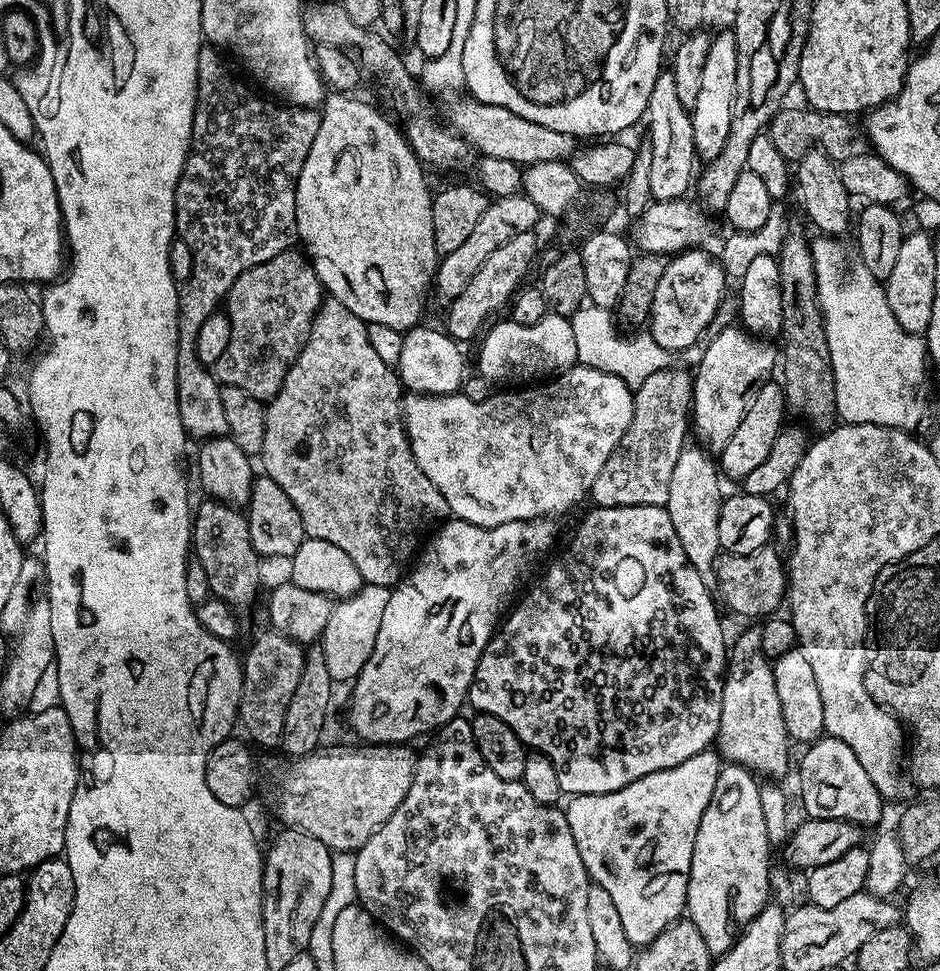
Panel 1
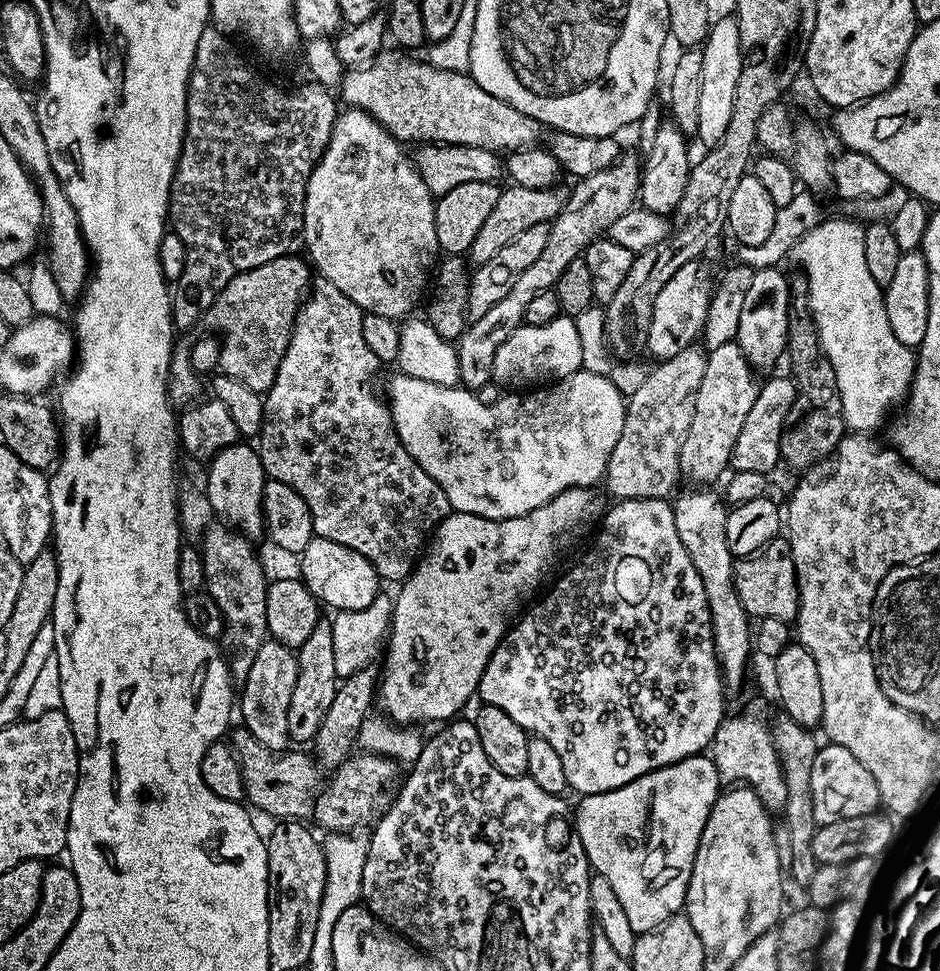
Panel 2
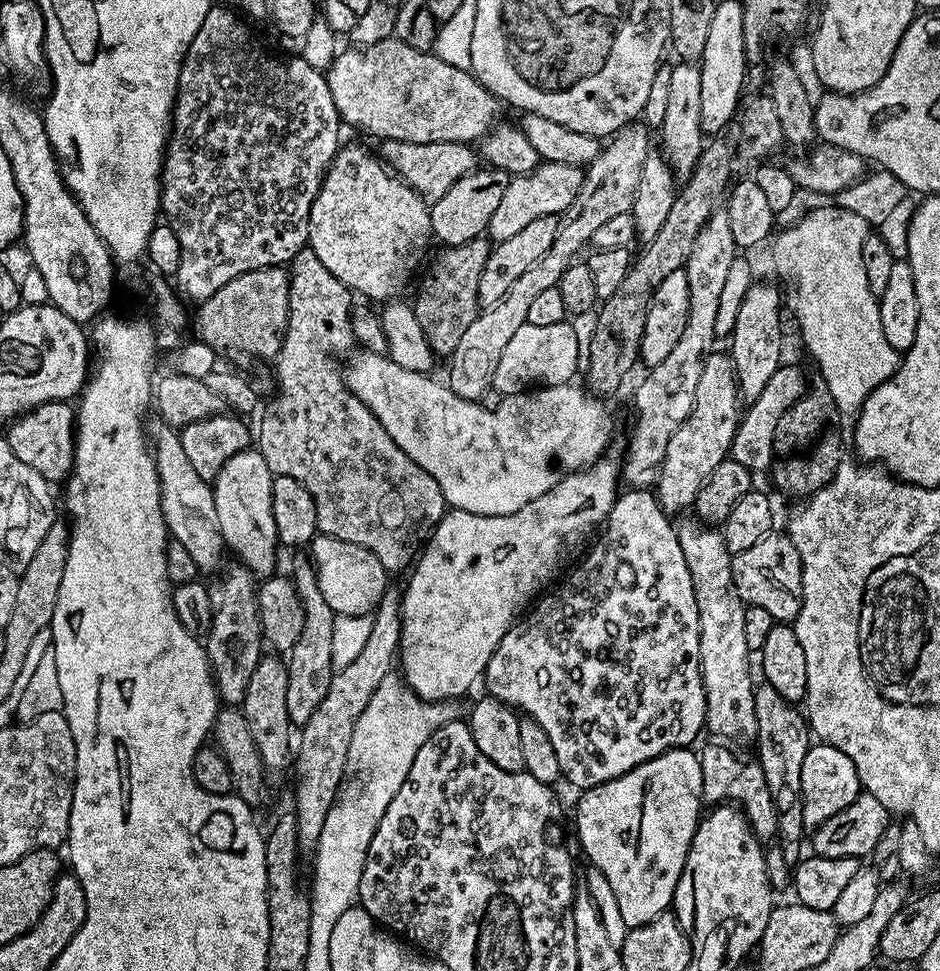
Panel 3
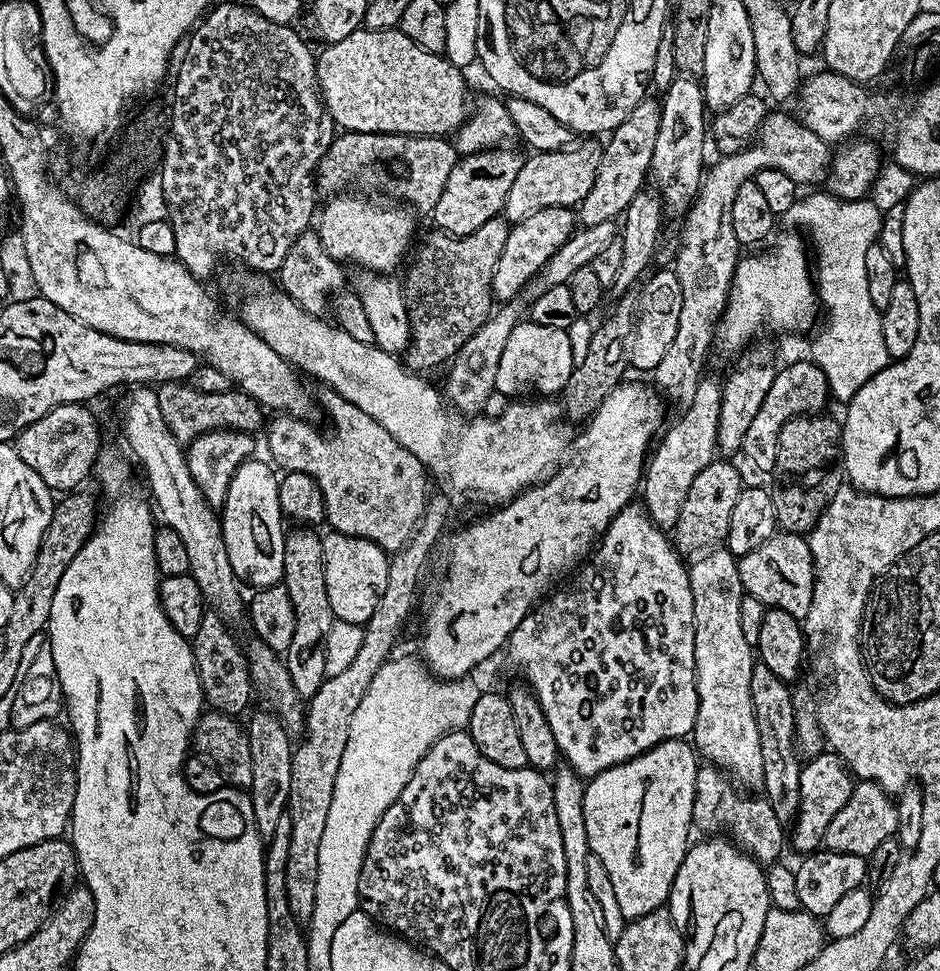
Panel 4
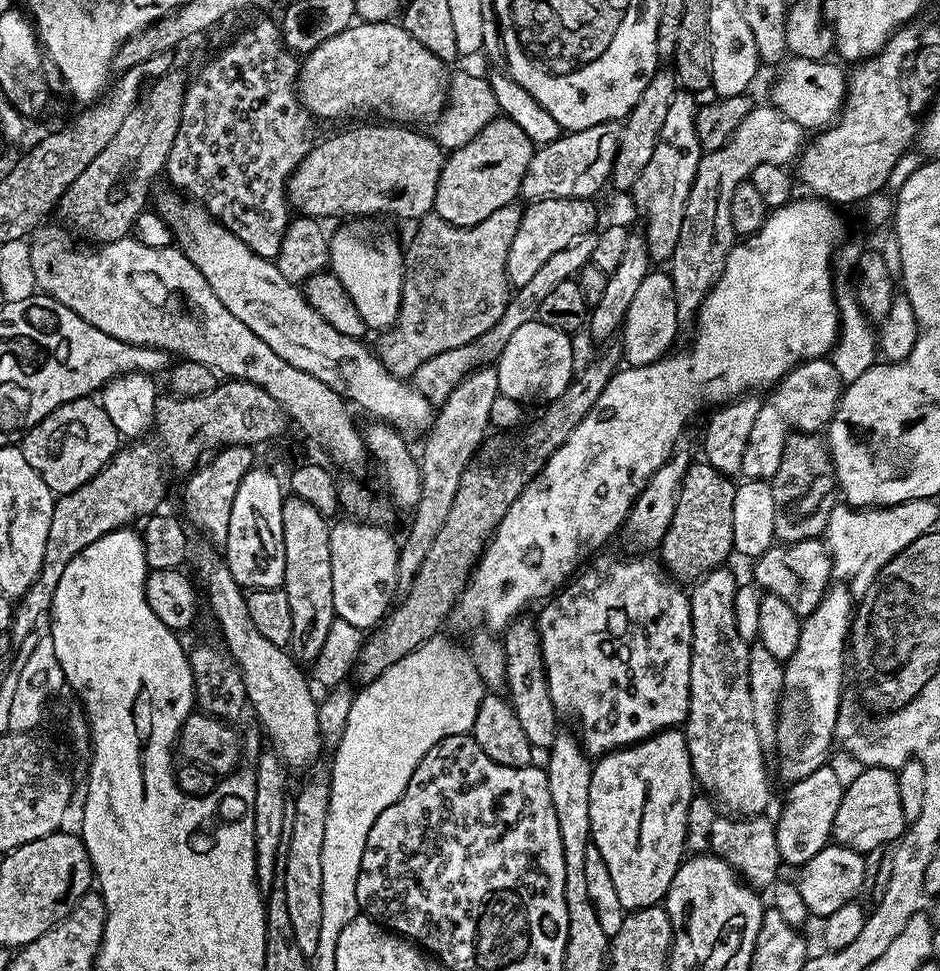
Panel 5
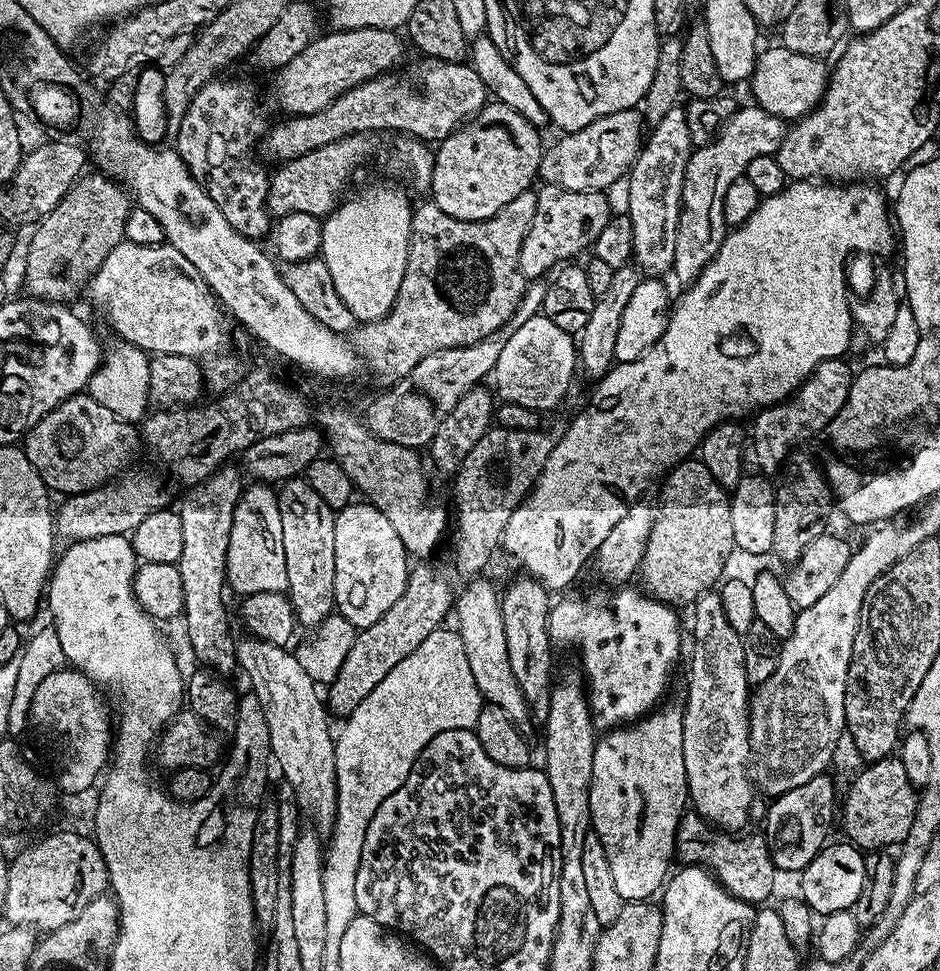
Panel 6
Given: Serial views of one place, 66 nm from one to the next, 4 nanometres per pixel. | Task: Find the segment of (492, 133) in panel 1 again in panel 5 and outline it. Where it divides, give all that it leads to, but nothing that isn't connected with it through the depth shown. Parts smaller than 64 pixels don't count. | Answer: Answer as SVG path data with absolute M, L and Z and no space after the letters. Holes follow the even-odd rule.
M369 20L367 22L353 22L349 28L342 30L342 34L338 34L334 38L328 38L326 42L322 42L322 46L318 46L314 51L307 53L303 57L302 67L300 70L300 78L298 81L298 91L300 99L304 102L304 109L311 112L313 117L324 120L336 120L339 116L348 116L351 112L368 112L371 108L385 108L388 112L397 112L400 116L409 116L412 120L425 120L431 122L440 115L448 98L448 82L449 73L446 71L445 61L439 60L434 54L430 54L430 50L426 50L426 46L422 46L422 42L418 42L418 38L414 38L404 28L403 23L393 22L392 20Z

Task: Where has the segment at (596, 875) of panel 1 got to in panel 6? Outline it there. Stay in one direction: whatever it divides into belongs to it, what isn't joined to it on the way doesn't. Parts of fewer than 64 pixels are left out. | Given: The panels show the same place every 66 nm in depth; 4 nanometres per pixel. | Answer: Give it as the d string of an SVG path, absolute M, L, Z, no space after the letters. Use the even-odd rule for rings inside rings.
M679 703L667 704L633 723L605 731L594 746L594 770L590 782L591 831L598 834L606 849L614 886L625 902L651 901L655 897L652 895L663 889L673 867L671 864L674 864L678 822L689 803L686 766L682 758L684 709Z

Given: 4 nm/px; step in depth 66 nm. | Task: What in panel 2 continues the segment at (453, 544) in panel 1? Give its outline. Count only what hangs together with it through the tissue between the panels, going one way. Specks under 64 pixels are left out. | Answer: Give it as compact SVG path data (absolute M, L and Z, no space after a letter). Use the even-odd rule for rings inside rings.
M592 486L588 488L567 488L562 494L550 498L550 502L546 502L544 506L538 506L538 510L530 510L518 518L506 518L505 520L491 520L490 518L482 518L478 514L466 514L465 512L455 510L449 511L448 517L445 518L445 520L436 527L436 531L432 533L426 551L419 557L418 563L413 567L412 573L408 575L408 579L399 585L400 593L395 593L394 596L392 619L386 633L386 645L388 644L388 649L384 652L384 672L382 668L378 676L378 698L379 701L381 698L382 704L387 710L385 710L385 713L389 715L391 719L394 719L395 723L401 726L420 726L423 720L440 720L439 722L447 722L459 713L456 711L458 711L471 696L475 697L477 695L486 662L491 658L492 651L500 644L500 639L503 638L505 632L508 631L510 625L513 623L514 617L537 595L536 587L547 578L548 571L556 564L556 559L575 542L576 535L578 535L596 515L597 519L597 517L605 511L605 497L603 495L600 497L599 494L595 492L596 490L597 489Z

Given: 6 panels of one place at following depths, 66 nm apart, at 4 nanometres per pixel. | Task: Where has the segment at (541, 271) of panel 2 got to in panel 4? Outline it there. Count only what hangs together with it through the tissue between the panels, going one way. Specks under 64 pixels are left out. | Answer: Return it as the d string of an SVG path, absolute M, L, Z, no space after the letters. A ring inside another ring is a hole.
M645 98L630 110L630 114L617 128L612 129L607 137L608 145L603 145L598 162L598 174L590 194L582 198L578 205L578 220L583 226L598 226L598 222L616 220L623 217L630 202L645 187L646 177L652 171L654 158L654 141L658 139L658 122L660 121L660 100ZM520 298L503 301L492 315L486 318L486 322L478 326L478 330L457 350L447 365L448 377L445 378L444 384L442 383L442 392L457 413L460 411L460 414L468 418L482 413L486 398L491 391L496 390L498 361L501 360L502 350L510 338L510 330L521 324L526 316L526 304L522 301Z

